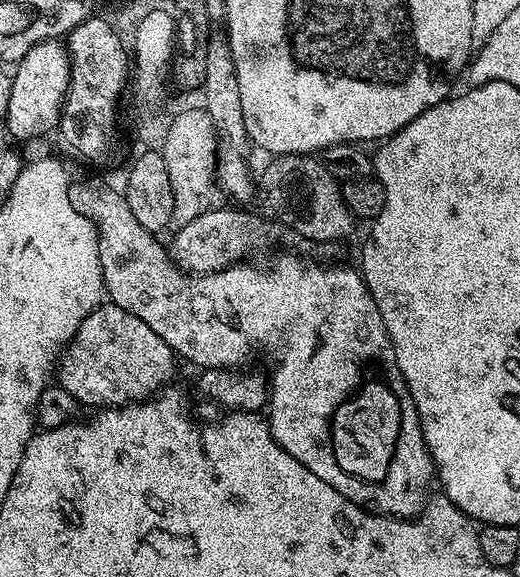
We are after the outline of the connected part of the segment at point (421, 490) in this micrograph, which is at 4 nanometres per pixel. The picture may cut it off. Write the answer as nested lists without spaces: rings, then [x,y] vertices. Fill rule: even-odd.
[[[79,181],[71,184],[71,204],[73,209],[80,216],[86,217],[91,226],[95,228],[99,236],[99,260],[101,261],[101,273],[103,274],[103,290],[106,298],[110,302],[116,303],[121,309],[125,309],[125,313],[133,313],[133,317],[141,317],[141,321],[145,321],[145,325],[149,325],[149,329],[153,329],[153,333],[157,333],[157,337],[161,337],[161,341],[165,341],[165,345],[169,345],[172,351],[180,360],[188,359],[191,363],[196,363],[199,369],[212,371],[219,369],[226,371],[228,369],[239,369],[244,365],[243,362],[249,358],[252,353],[264,351],[269,355],[275,363],[275,383],[269,387],[269,411],[271,407],[271,415],[269,414],[269,426],[271,436],[277,441],[277,445],[281,449],[285,449],[285,453],[289,453],[289,457],[293,457],[297,461],[301,461],[301,465],[305,465],[305,469],[309,469],[309,473],[317,473],[317,477],[321,481],[325,481],[327,485],[333,485],[333,489],[337,489],[337,493],[341,493],[347,499],[352,499],[358,507],[364,508],[377,515],[385,515],[397,519],[411,519],[423,510],[428,498],[427,486],[433,483],[436,478],[435,463],[431,460],[431,451],[425,445],[425,437],[421,433],[421,425],[419,424],[419,414],[413,405],[411,395],[407,390],[407,382],[403,376],[396,373],[391,380],[394,384],[392,387],[394,395],[399,396],[399,408],[401,409],[401,429],[397,433],[397,443],[395,452],[393,453],[393,461],[389,465],[389,473],[385,473],[385,477],[380,483],[361,483],[353,477],[345,477],[337,465],[333,463],[331,457],[331,449],[329,449],[329,439],[327,439],[327,417],[331,413],[331,409],[335,407],[335,403],[339,401],[341,395],[339,387],[343,389],[343,393],[349,388],[349,380],[347,380],[347,349],[345,342],[347,341],[347,273],[351,269],[347,265],[339,265],[338,267],[322,267],[319,263],[306,263],[303,259],[298,259],[295,255],[279,255],[269,267],[254,267],[254,262],[240,261],[234,267],[226,267],[220,271],[214,271],[208,275],[187,275],[185,281],[187,284],[184,287],[158,287],[155,283],[139,283],[143,279],[143,255],[139,251],[127,251],[122,255],[119,252],[119,238],[122,237],[123,219],[125,221],[133,220],[133,209],[129,209],[127,204],[126,194],[122,190],[114,191],[111,187],[106,187],[103,183],[79,183]]]

